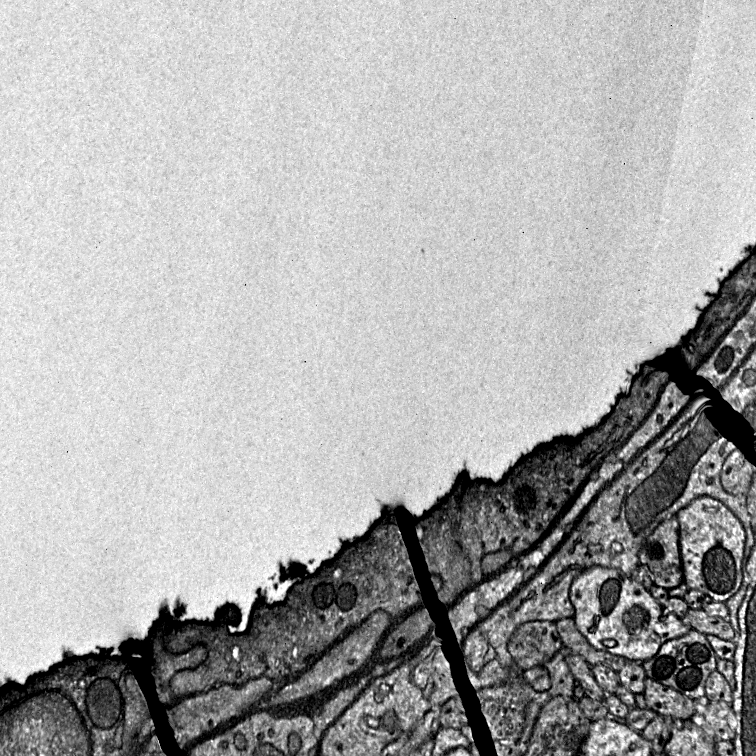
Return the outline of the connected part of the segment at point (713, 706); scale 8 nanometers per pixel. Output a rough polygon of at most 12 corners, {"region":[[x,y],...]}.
{"region":[[709,702],[702,725],[716,740],[733,741],[732,705]]}

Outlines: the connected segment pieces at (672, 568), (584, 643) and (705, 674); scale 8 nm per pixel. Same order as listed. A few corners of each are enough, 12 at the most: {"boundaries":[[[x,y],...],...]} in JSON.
{"boundaries":[[[676,515],[655,528],[638,556],[654,585],[683,583]],[[574,618],[556,622],[564,650],[619,672],[625,657],[595,649]],[[691,629],[642,663],[647,678],[692,700],[717,670],[706,636]]]}

